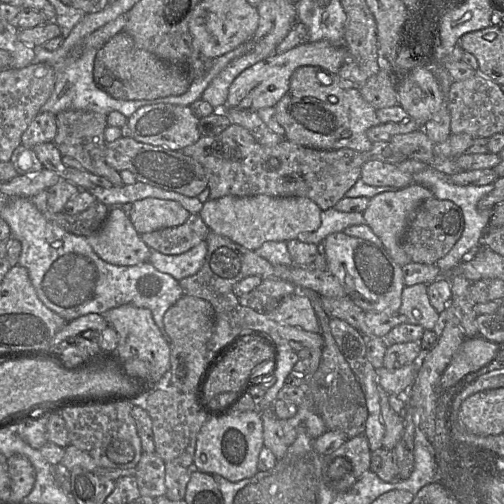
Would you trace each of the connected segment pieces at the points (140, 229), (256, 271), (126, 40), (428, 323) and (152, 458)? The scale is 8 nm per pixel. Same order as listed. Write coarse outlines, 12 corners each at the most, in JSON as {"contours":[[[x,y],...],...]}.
{"contours":[[[152,197],[129,208],[140,235],[179,226],[179,202]],[[210,231],[201,269],[183,278],[184,295],[215,312],[239,305],[248,276],[279,279],[274,265]],[[125,31],[98,49],[96,86],[119,100],[184,94],[179,67]],[[427,284],[405,286],[399,313],[409,324],[438,331],[442,313]],[[143,453],[135,477],[141,496],[166,495],[165,462]]]}

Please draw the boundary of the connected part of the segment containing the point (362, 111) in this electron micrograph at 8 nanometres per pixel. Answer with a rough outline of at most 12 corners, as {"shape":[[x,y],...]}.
{"shape":[[297,68],[275,105],[285,139],[361,153],[379,125],[360,91]]}

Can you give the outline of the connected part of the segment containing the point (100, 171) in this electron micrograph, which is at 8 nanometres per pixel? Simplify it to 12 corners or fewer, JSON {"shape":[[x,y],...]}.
{"shape":[[83,110],[56,115],[53,143],[62,157],[124,183],[105,159],[106,116]]}

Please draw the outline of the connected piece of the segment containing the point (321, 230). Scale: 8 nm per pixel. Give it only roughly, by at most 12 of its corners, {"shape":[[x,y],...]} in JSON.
{"shape":[[333,207],[321,212],[316,231],[297,239],[318,245],[332,233],[366,224],[363,213],[345,213]]}

